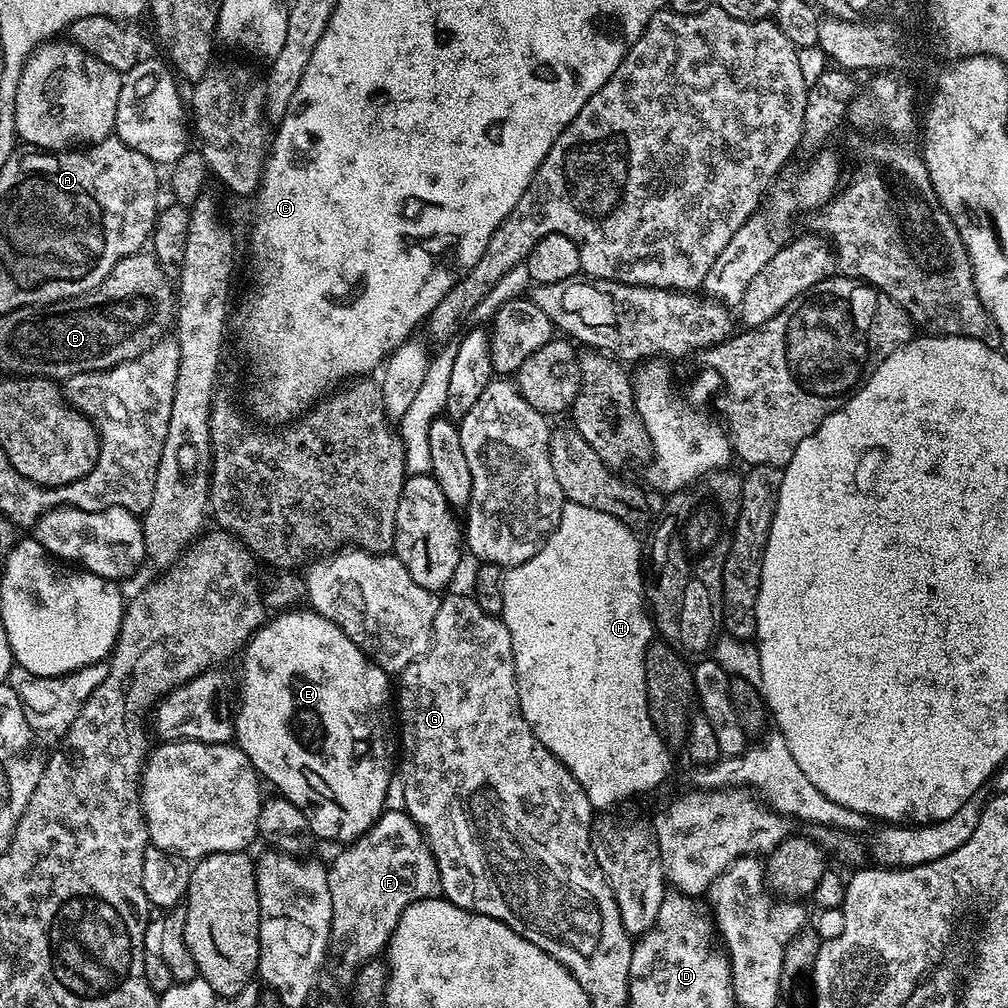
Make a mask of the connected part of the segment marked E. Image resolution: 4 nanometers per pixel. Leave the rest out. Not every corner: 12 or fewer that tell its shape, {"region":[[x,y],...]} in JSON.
{"region":[[311,610],[242,649],[234,740],[343,846],[394,779],[390,676]]}

